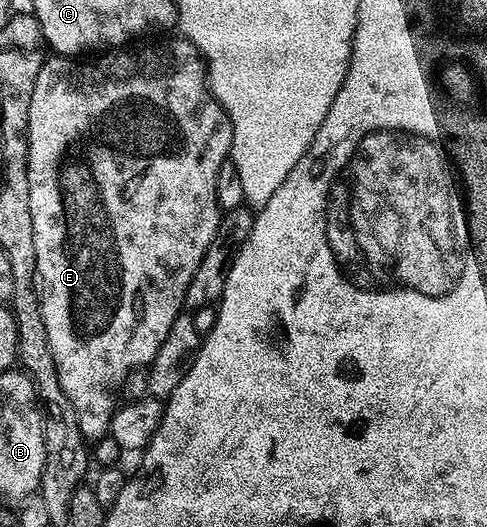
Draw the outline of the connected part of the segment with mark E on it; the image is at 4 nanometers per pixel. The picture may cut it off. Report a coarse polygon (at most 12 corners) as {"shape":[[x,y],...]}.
{"shape":[[185,36],[47,61],[42,323],[89,442],[220,226]]}

